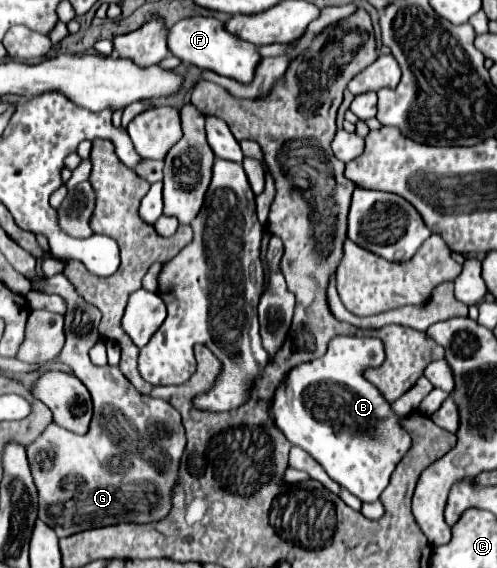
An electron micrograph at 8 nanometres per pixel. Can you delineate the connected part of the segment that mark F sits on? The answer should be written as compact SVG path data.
M193 16L193 18L185 18L177 24L173 24L169 28L169 38L167 38L169 50L173 56L181 58L187 64L193 64L197 68L203 70L211 70L215 74L233 78L241 84L249 84L255 76L255 70L261 62L261 54L257 50L257 46L239 40L237 36L229 34L223 26L223 22L219 22L217 18L207 18L207 16Z

